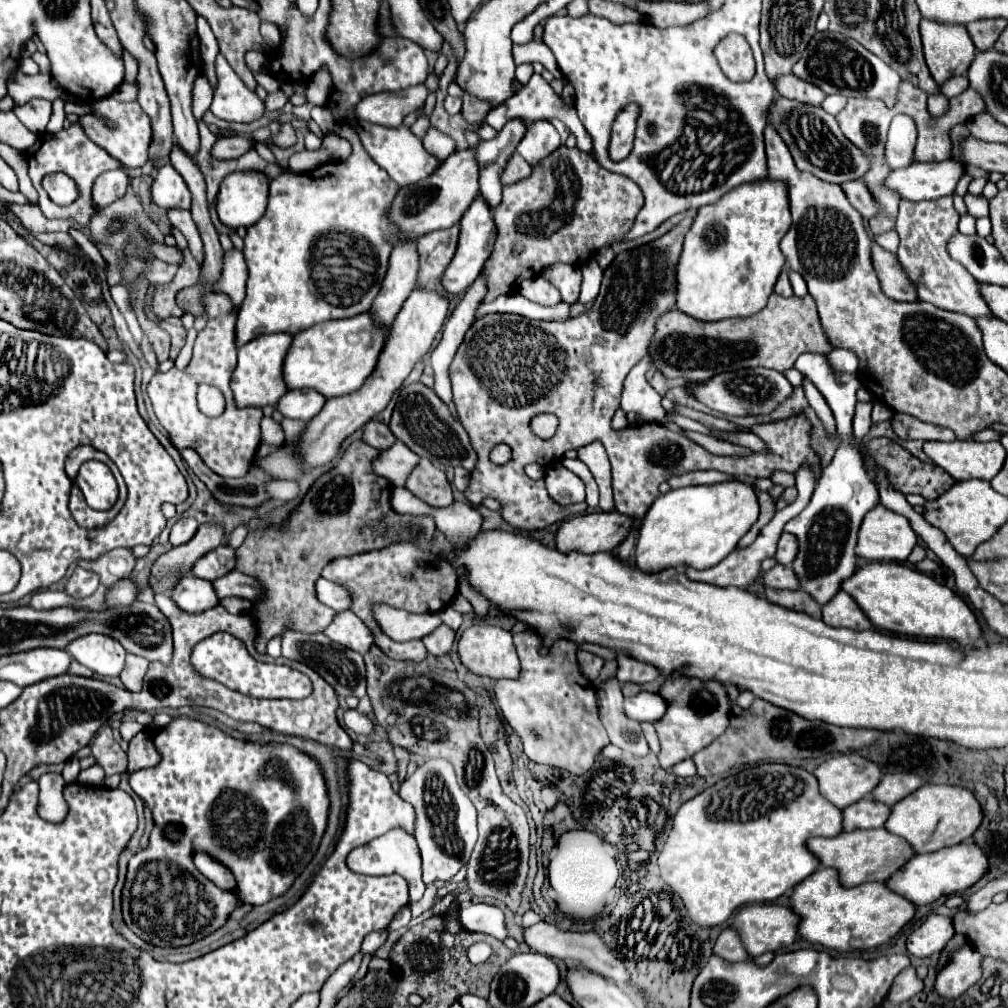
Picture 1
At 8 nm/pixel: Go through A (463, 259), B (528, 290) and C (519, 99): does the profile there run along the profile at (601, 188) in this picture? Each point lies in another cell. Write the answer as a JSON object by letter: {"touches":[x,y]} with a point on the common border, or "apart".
{"A":{"touches":[494,240]},"B":{"touches":[531,277]},"C":{"touches":[583,151]}}

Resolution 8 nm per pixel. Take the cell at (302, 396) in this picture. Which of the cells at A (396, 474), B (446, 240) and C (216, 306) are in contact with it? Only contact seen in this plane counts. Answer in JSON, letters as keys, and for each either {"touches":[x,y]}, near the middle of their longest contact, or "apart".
{"A":"apart","B":"apart","C":"apart"}

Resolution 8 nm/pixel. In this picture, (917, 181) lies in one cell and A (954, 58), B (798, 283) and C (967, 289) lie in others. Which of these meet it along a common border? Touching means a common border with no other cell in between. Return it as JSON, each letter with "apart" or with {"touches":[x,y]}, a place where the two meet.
{"A":"apart","B":"apart","C":{"touches":[926,199]}}

